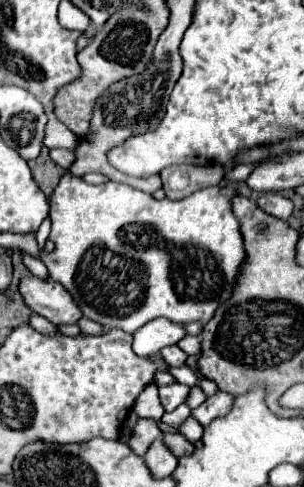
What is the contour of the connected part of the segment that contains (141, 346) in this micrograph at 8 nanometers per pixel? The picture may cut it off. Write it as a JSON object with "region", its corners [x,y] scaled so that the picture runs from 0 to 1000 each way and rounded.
{"region":[[[513,653],[441,682],[434,719],[454,731],[500,731],[559,706],[586,706],[605,690],[612,674],[599,665],[572,665],[546,653]]]}

